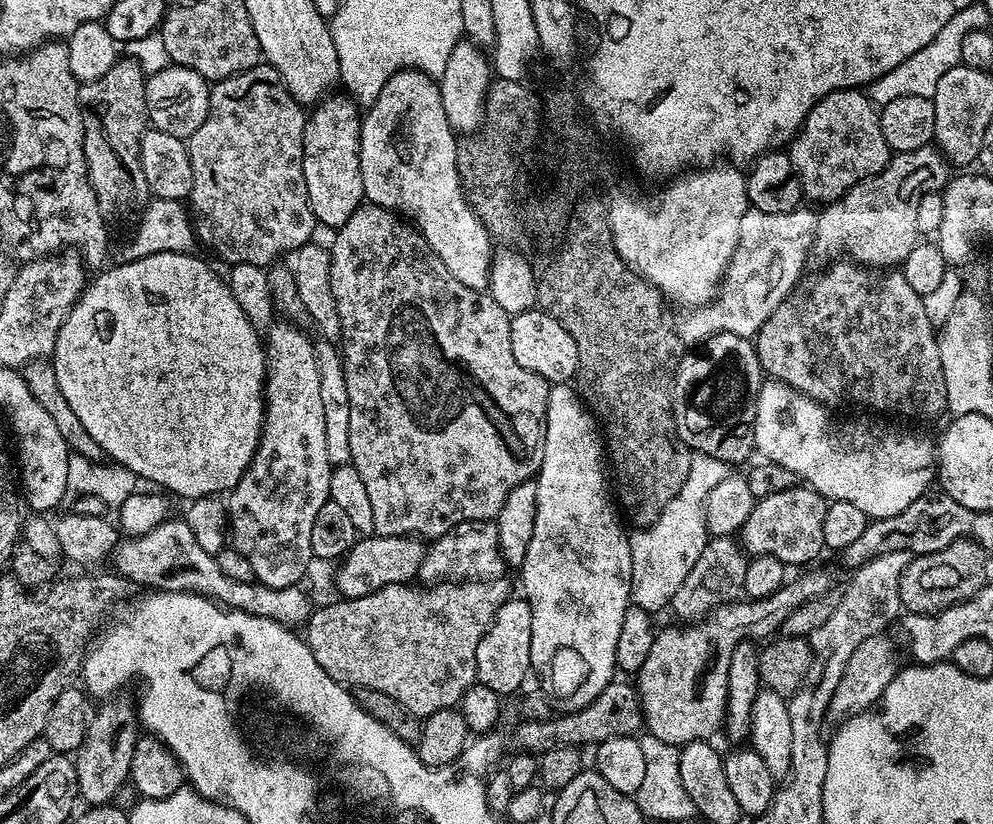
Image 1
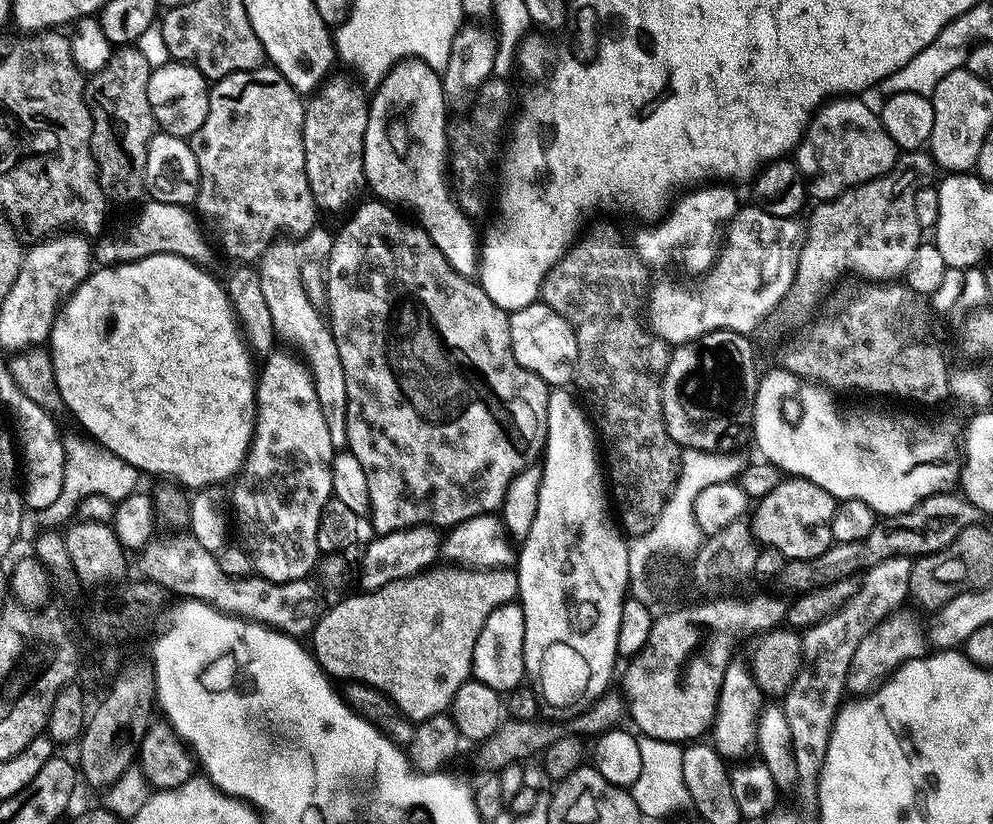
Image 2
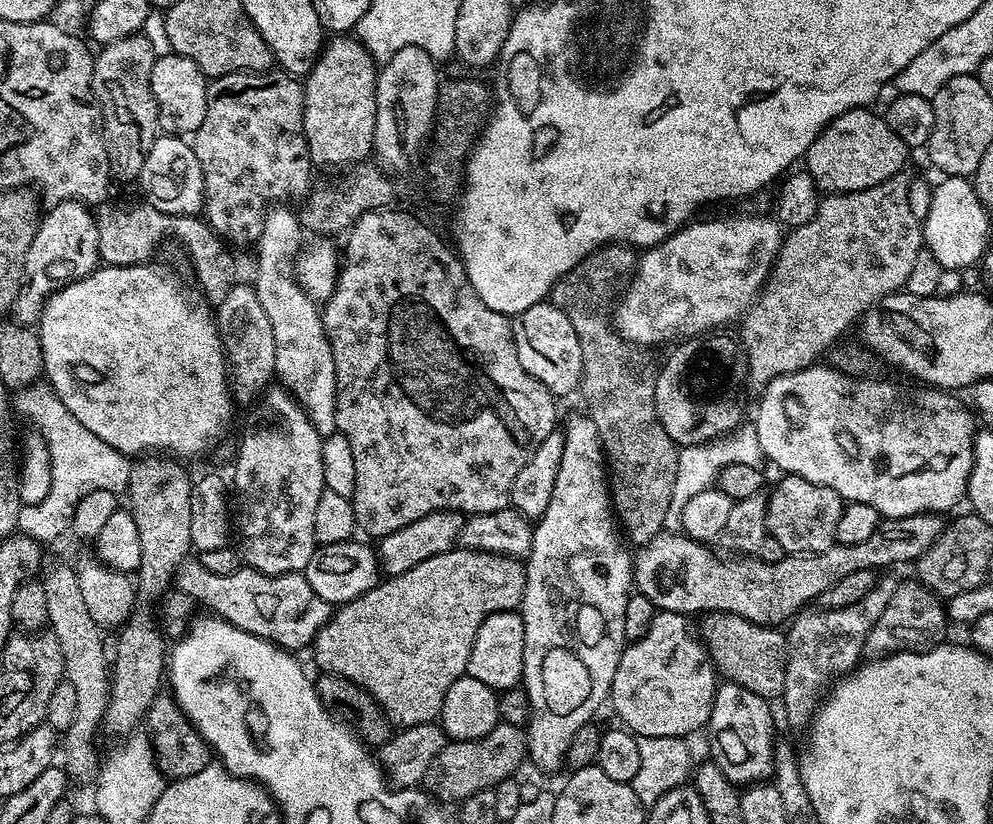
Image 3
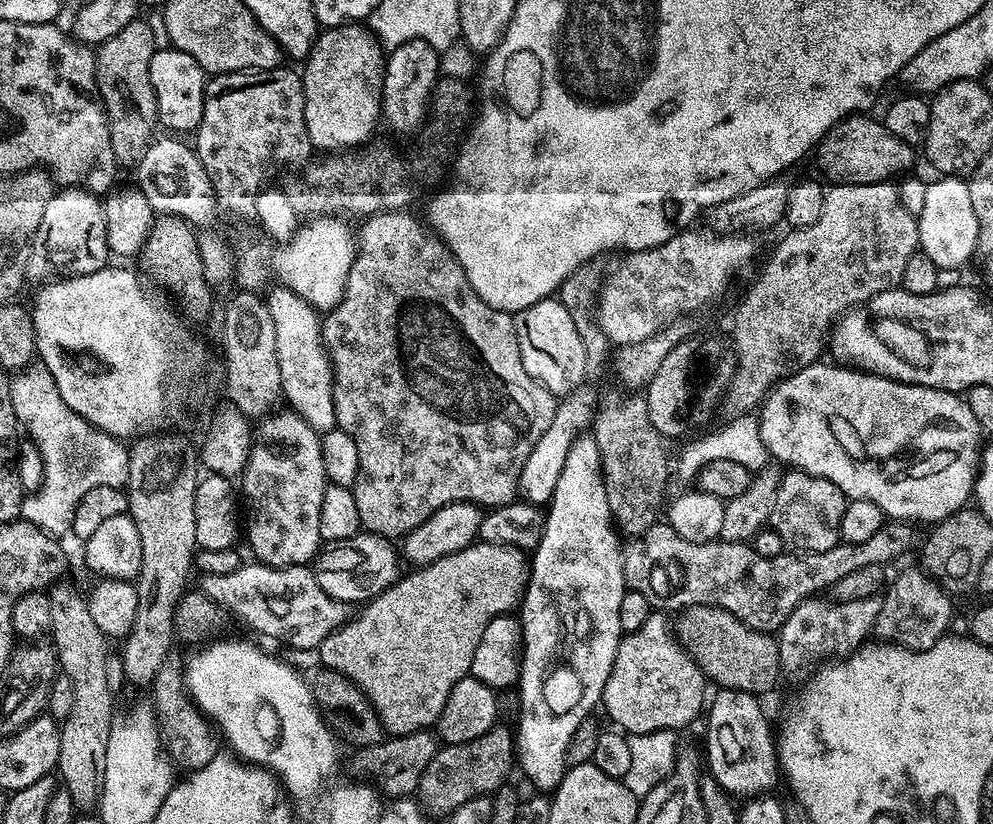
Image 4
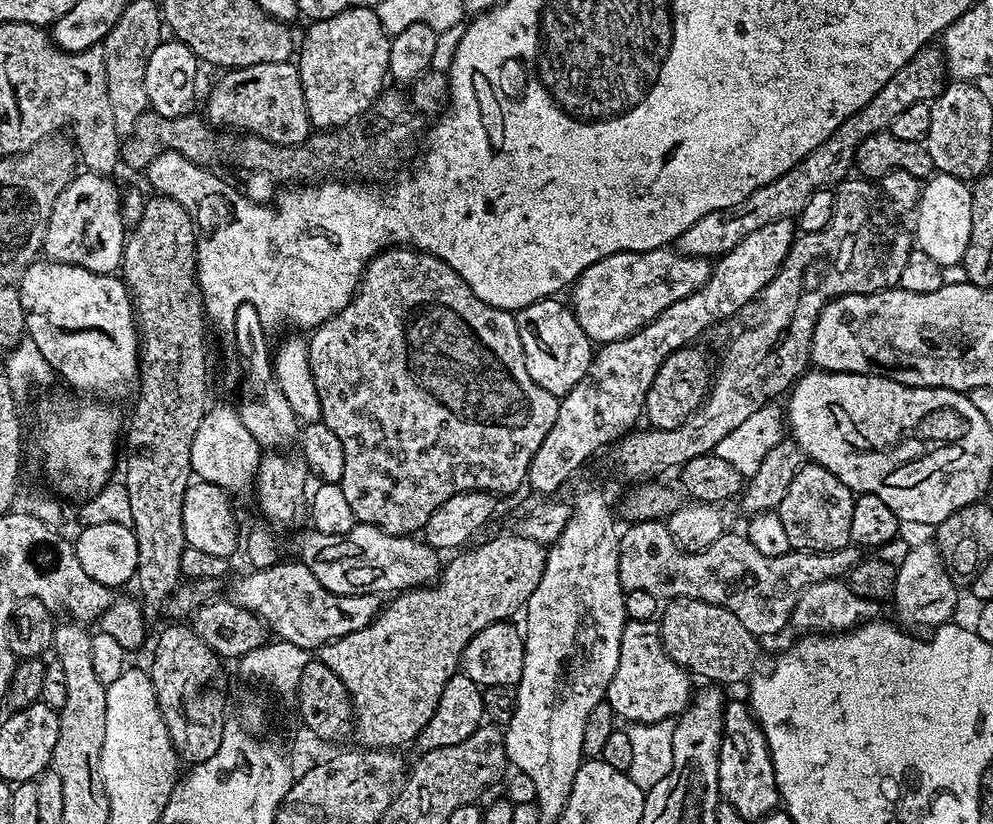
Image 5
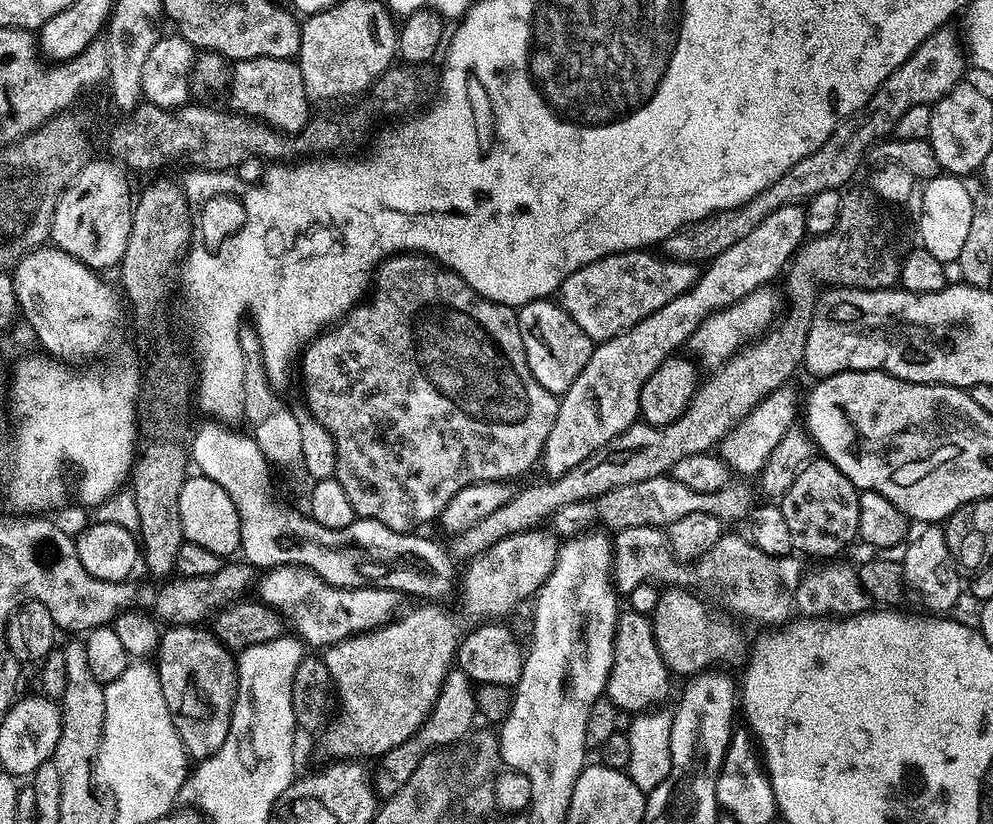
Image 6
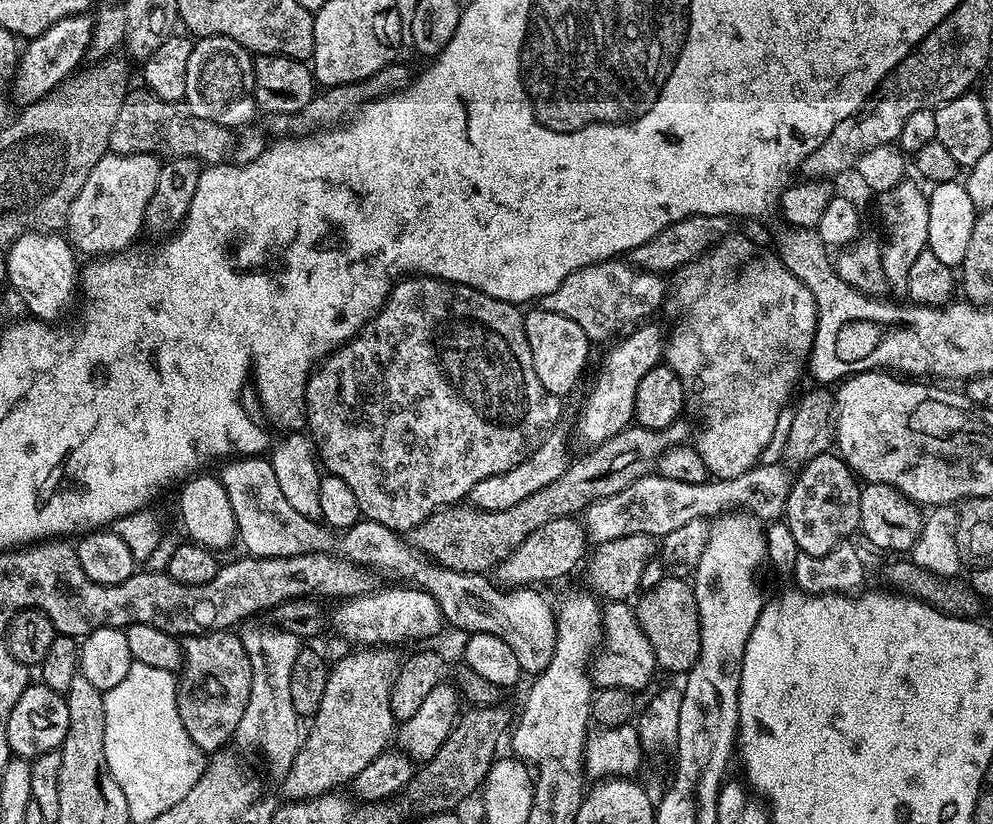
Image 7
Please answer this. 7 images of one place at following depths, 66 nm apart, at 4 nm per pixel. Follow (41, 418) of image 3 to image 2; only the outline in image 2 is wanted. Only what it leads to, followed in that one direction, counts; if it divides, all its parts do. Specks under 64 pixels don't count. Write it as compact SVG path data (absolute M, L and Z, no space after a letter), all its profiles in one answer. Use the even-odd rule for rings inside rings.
M66 436L63 439L64 468L63 484L56 501L42 510L26 510L19 523L19 539L35 541L42 530L54 530L67 525L77 513L82 499L90 495L102 495L113 502L119 502L137 491L140 474L124 459L96 443L89 437Z

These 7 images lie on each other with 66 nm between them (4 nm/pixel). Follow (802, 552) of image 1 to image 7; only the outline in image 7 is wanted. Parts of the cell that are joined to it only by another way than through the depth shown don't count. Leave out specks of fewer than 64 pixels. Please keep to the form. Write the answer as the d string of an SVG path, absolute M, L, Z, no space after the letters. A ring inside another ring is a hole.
M826 451L812 459L799 469L792 480L791 490L787 496L784 523L788 527L789 539L793 540L800 552L813 554L815 557L829 553L839 543L847 541L852 532L860 526L861 510L859 503L861 485L855 473L841 457L834 452Z

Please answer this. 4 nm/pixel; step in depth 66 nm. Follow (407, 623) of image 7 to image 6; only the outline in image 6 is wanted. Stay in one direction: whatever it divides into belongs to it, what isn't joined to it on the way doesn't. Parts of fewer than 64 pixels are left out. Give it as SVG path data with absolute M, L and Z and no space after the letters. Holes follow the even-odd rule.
M285 566L283 568L269 568L267 572L263 575L265 576L261 582L259 579L258 588L260 584L260 596L258 595L259 603L261 604L269 604L271 608L274 610L278 610L282 616L284 616L287 621L292 624L296 629L294 629L295 635L299 637L299 639L303 640L305 645L311 646L312 644L316 648L316 650L324 650L329 646L337 644L338 642L342 642L343 640L349 640L351 636L360 636L364 632L375 632L377 628L382 628L386 624L389 623L397 615L395 613L400 608L400 600L402 601L401 593L395 592L394 590L390 590L389 588L339 588L338 586L334 586L333 584L327 584L325 580L320 576L315 576L313 572L308 571L307 568L298 568L295 566Z

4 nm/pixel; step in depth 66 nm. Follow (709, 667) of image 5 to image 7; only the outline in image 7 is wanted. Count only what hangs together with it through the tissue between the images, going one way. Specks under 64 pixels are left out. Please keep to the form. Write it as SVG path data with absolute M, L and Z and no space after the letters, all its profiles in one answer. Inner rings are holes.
M665 575L658 586L654 586L635 601L634 607L646 638L650 638L657 665L663 671L665 668L668 672L688 673L700 653L700 619L692 584L687 579Z

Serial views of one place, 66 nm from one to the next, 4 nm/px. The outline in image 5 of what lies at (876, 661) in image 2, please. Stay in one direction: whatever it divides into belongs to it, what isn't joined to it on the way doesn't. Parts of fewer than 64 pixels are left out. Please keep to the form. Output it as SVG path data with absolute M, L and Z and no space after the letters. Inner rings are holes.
M935 543L914 545L905 554L904 561L899 561L896 569L896 586L890 601L891 607L896 607L895 619L908 630L935 630L941 624L949 623L956 612L955 582L953 573L944 563L944 557Z

